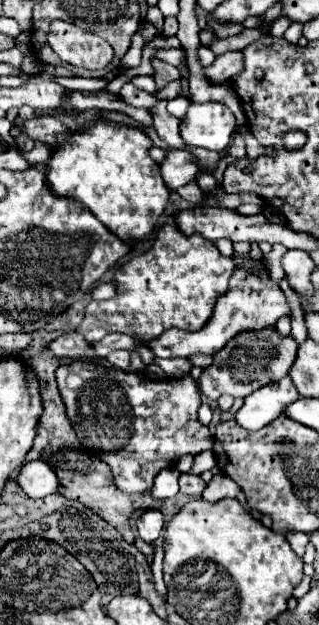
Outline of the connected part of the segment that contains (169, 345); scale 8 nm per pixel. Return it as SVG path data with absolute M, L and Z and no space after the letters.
M250 253L244 255L234 255L234 263L238 269L246 269L248 277L234 289L228 289L224 295L220 295L214 303L212 317L200 331L182 331L182 329L170 329L162 333L158 341L150 343L150 349L158 353L158 357L192 357L196 353L202 355L214 355L222 351L232 337L244 331L262 331L268 327L274 327L278 319L288 317L292 319L290 305L286 301L284 291L270 279L268 269L264 261L256 261L250 257Z

